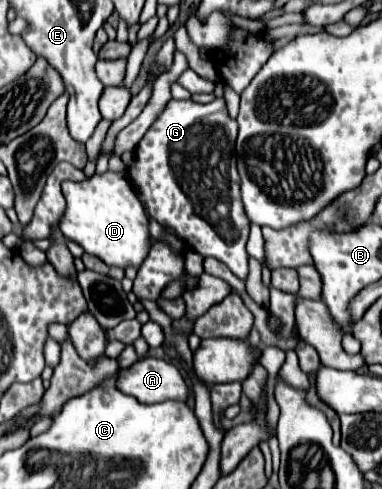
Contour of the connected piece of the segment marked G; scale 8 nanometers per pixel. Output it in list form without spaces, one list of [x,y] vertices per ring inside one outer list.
[[[170,99],[162,113],[154,119],[136,149],[136,167],[132,171],[132,183],[142,193],[150,215],[164,227],[176,229],[180,239],[204,257],[216,257],[228,265],[228,269],[246,279],[248,275],[248,253],[246,241],[250,231],[250,221],[246,217],[242,197],[240,197],[240,175],[236,171],[234,143],[238,125],[230,119],[224,99],[214,99],[212,103],[176,101]]]

